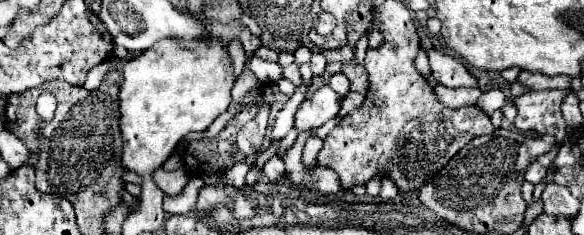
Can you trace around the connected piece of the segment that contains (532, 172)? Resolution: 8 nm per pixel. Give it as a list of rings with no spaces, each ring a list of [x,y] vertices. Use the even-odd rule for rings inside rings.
[[[540,162],[530,164],[526,170],[526,182],[530,182],[530,184],[540,184],[544,176],[546,176],[546,168]]]

